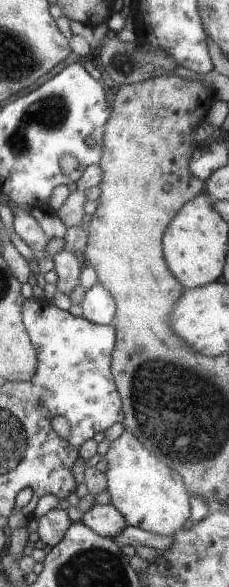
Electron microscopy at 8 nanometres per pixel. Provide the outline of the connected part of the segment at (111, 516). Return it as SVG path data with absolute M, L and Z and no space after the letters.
M94 504L82 517L81 522L97 532L98 535L111 537L120 533L126 526L124 516L114 507L114 504Z

